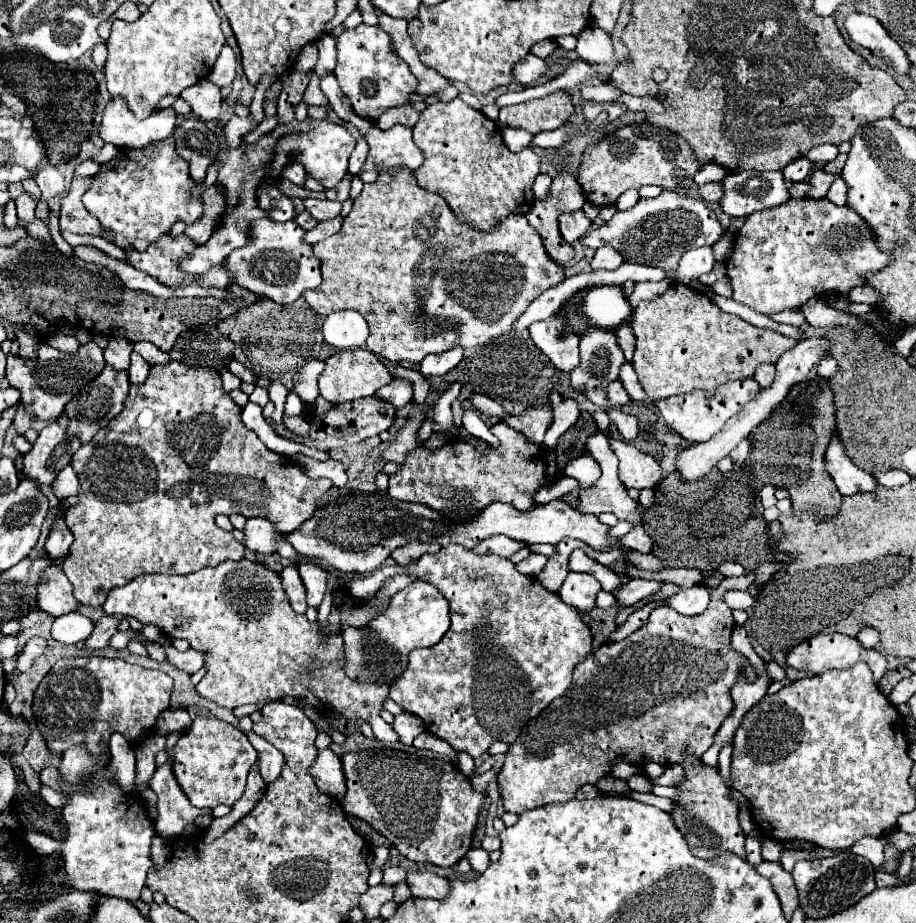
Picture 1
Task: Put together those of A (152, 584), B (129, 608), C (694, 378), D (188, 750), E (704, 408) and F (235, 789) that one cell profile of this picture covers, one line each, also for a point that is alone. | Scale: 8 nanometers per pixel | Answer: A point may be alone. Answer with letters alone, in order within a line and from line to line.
A B
C
D F
E

